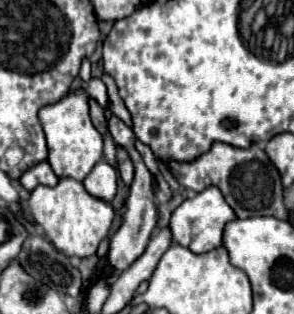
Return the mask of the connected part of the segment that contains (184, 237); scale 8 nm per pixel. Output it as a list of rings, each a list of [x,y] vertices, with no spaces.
[[[207,187],[205,191],[193,195],[191,199],[185,199],[171,215],[169,229],[173,233],[173,241],[187,247],[193,253],[207,253],[211,249],[217,249],[223,245],[223,229],[229,221],[237,219],[235,211],[227,201],[223,199],[221,191],[217,187]]]

